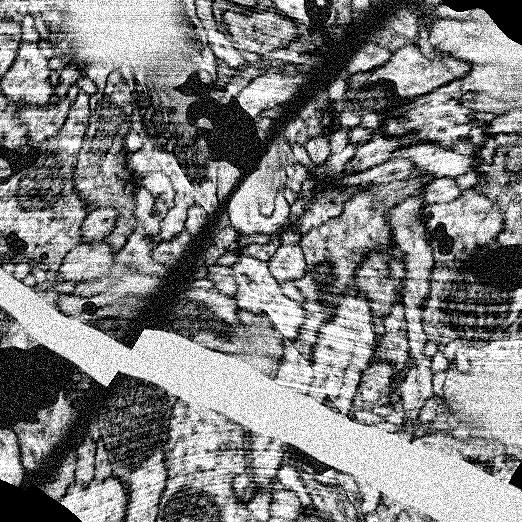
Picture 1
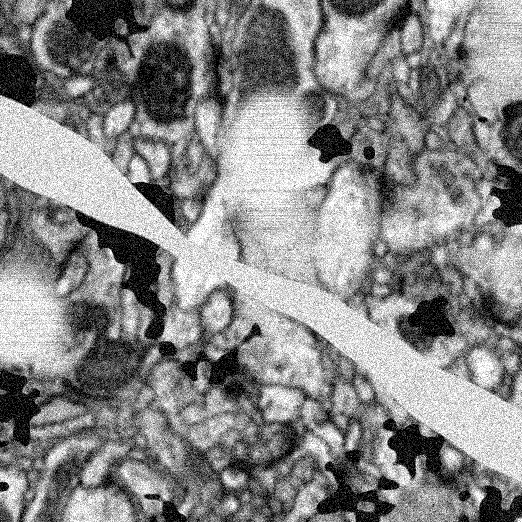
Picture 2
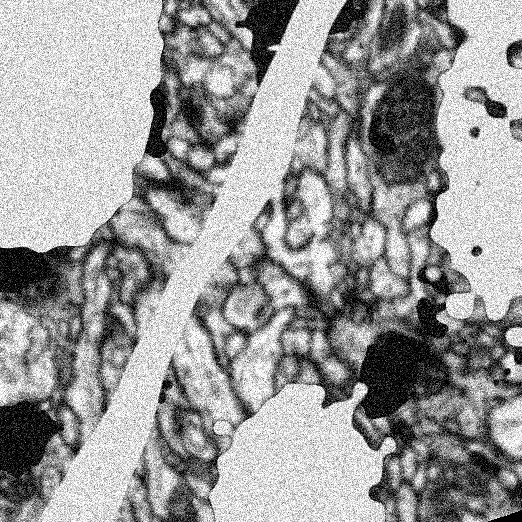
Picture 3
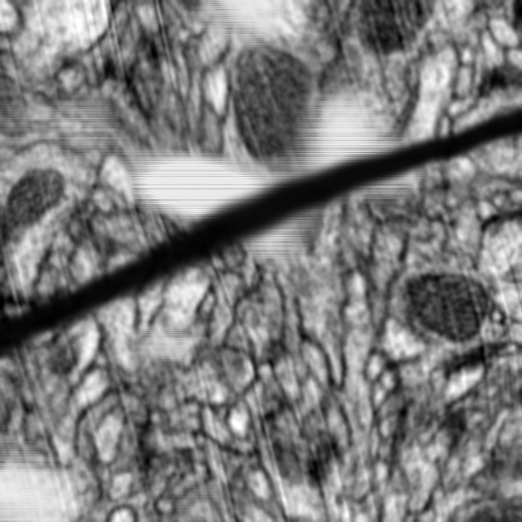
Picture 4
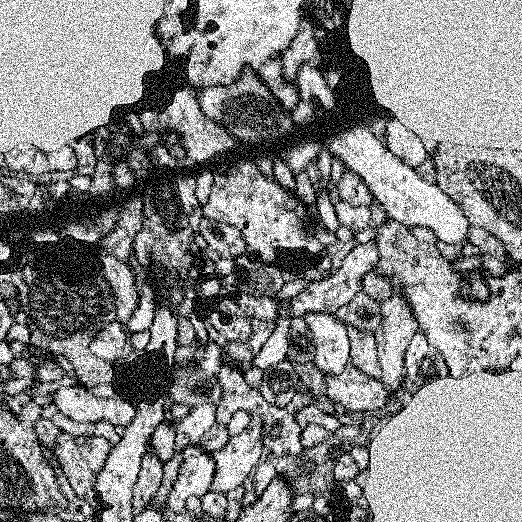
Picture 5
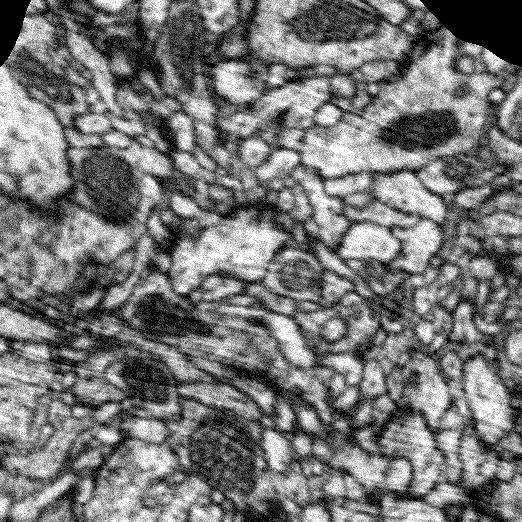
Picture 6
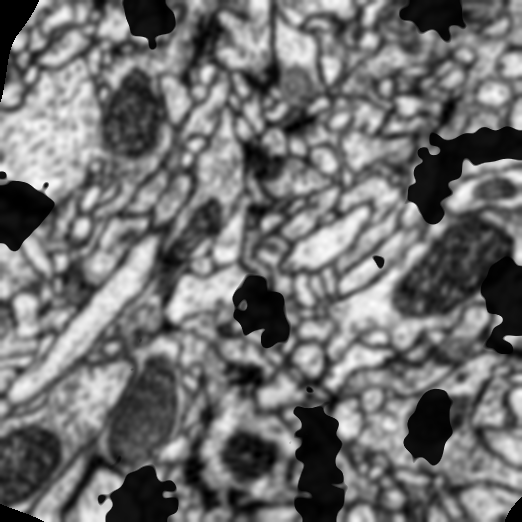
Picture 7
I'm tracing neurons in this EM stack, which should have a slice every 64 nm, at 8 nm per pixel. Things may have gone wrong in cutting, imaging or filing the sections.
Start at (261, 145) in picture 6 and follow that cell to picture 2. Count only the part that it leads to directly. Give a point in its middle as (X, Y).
(157, 154)

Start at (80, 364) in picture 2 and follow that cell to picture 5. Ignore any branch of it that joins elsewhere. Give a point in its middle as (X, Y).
(474, 339)

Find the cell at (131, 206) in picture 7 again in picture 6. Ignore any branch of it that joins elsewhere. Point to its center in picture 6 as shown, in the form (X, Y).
(213, 395)

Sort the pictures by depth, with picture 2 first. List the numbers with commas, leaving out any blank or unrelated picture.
2, 3, 1, 7, 4, 6, 5

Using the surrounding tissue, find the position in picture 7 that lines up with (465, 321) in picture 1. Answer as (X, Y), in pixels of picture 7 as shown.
(129, 134)

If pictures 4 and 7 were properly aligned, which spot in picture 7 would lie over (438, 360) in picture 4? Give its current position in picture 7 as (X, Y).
(160, 62)

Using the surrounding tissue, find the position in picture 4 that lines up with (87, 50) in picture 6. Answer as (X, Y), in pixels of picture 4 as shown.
(143, 11)

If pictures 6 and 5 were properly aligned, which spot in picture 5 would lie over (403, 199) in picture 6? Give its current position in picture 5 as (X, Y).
(384, 345)

